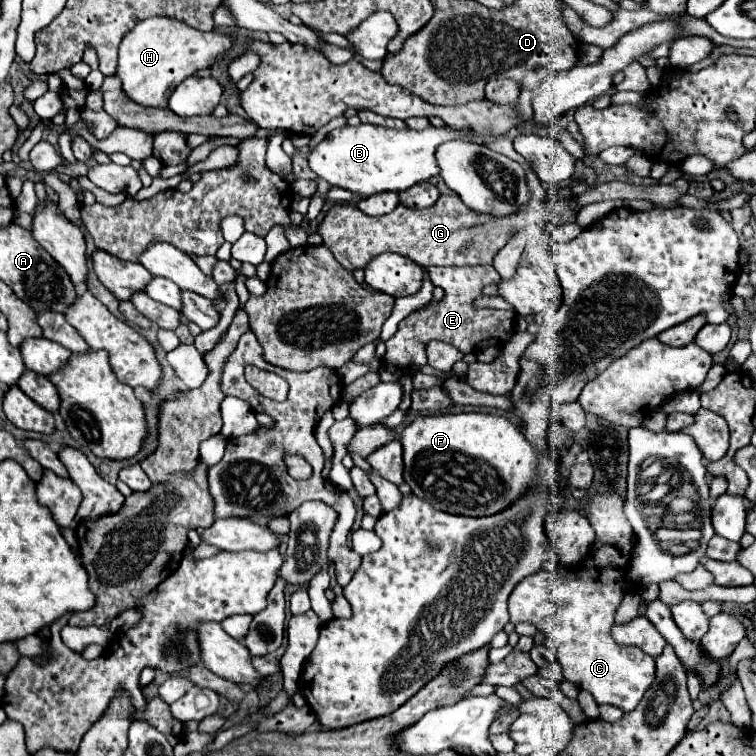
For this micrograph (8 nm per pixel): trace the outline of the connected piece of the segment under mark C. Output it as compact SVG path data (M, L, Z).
M615 491L595 493L585 505L585 517L595 529L591 555L581 567L561 573L541 569L513 589L509 595L511 623L533 623L544 633L544 644L563 667L563 677L579 689L589 691L599 705L615 705L633 711L655 679L655 659L635 647L621 647L611 637L611 625L621 599L637 585L627 583L627 567L635 547L635 533L623 513L623 497Z

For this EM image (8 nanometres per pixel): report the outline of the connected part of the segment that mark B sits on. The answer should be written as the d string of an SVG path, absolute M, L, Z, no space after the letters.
M361 123L359 127L345 125L341 129L331 131L325 141L321 141L317 147L309 151L307 161L309 161L309 167L321 179L329 181L335 187L353 191L361 197L369 197L369 195L383 193L383 191L401 193L413 187L415 183L423 183L439 175L435 151L441 143L457 139L457 133L467 133L473 137L473 143L487 145L485 135L473 129L455 129L449 125L433 127L431 125L423 131L411 131L411 129L387 129L387 127Z

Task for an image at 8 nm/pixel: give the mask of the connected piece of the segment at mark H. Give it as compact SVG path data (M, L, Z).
M151 17L141 21L119 45L117 77L123 81L123 91L135 103L145 107L167 107L167 101L183 79L199 69L211 67L219 57L233 47L229 35L217 31L199 31L173 17Z

